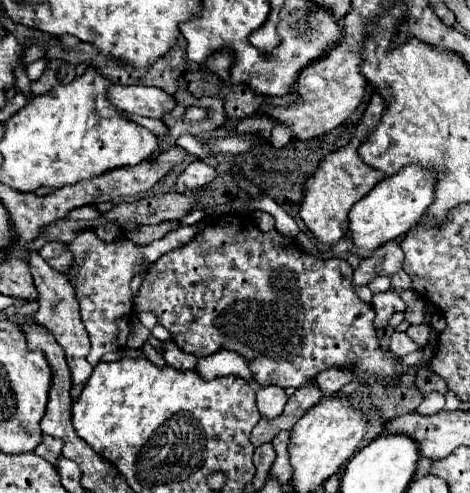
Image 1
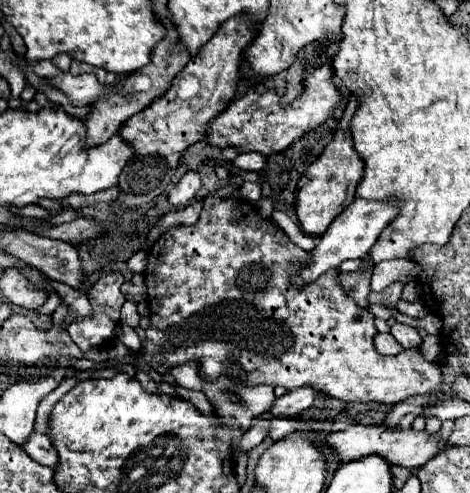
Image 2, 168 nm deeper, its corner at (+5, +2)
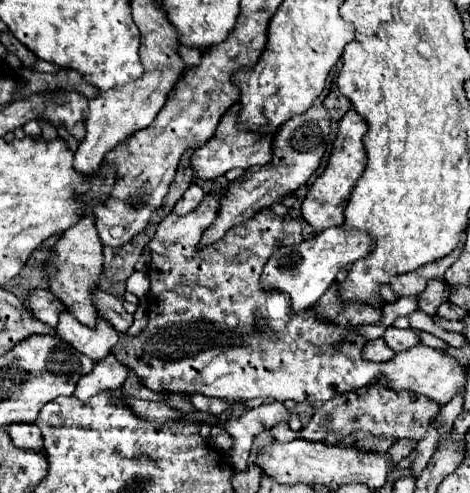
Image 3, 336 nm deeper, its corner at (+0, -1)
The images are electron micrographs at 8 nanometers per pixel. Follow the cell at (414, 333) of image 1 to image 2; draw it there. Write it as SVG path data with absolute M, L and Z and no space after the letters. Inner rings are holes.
M394 323L392 329L390 329L390 333L396 337L398 343L404 345L404 349L418 347L420 341L422 341L420 335L418 335L418 331L414 327L410 327L410 325L404 325L404 323Z

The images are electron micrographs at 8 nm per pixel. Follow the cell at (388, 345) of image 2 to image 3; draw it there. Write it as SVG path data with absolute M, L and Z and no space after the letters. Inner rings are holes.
M381 338L369 340L369 342L365 344L365 348L363 348L363 358L369 360L369 362L387 362L387 360L391 360L393 356L395 356L395 352L389 350L387 344L385 344Z

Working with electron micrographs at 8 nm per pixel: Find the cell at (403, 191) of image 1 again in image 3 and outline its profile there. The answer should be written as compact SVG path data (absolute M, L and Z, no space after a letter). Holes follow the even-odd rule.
M327 228L317 232L313 238L303 240L297 246L281 246L267 260L261 274L263 290L277 290L291 296L291 310L301 312L311 308L335 282L341 268L353 264L361 256L369 254L369 236L363 232L345 232L345 228Z

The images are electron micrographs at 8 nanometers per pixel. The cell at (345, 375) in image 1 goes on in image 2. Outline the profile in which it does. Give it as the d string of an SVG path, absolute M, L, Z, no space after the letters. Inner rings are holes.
M298 387L294 391L286 391L286 395L276 399L276 405L272 405L270 413L272 415L298 415L304 409L312 405L312 401L320 395L318 389L314 387Z

